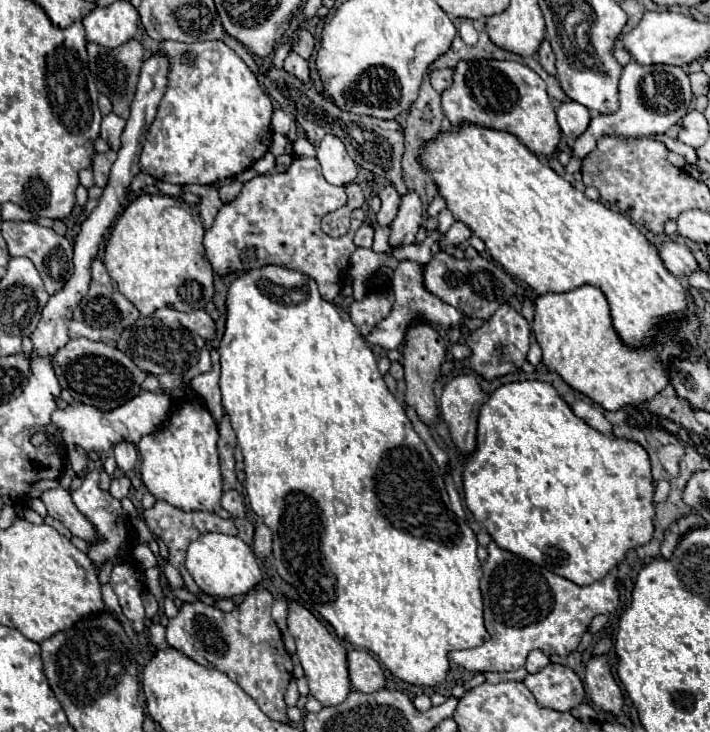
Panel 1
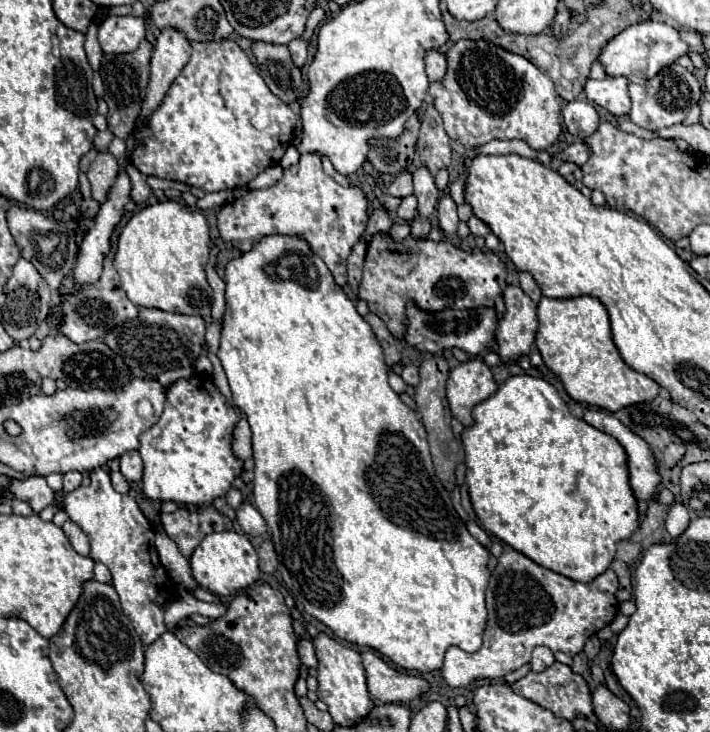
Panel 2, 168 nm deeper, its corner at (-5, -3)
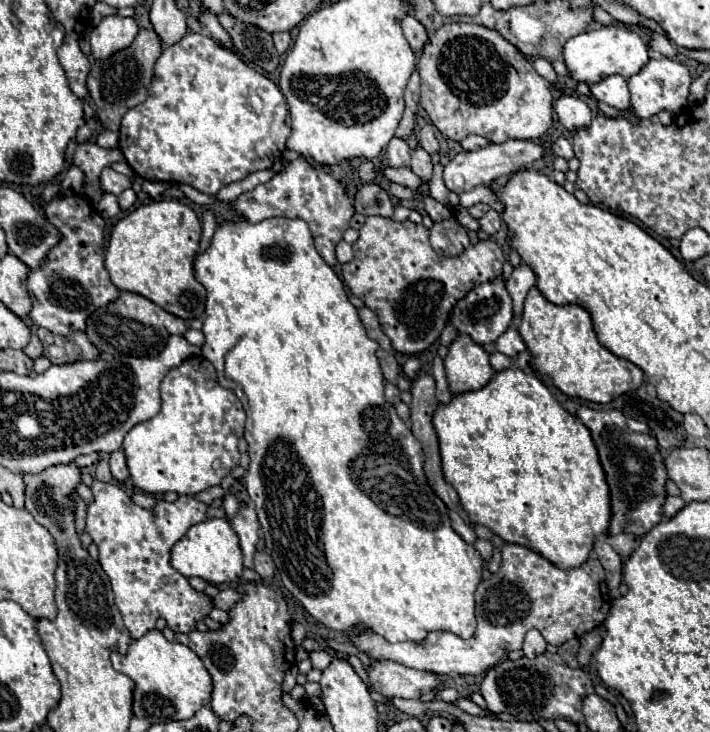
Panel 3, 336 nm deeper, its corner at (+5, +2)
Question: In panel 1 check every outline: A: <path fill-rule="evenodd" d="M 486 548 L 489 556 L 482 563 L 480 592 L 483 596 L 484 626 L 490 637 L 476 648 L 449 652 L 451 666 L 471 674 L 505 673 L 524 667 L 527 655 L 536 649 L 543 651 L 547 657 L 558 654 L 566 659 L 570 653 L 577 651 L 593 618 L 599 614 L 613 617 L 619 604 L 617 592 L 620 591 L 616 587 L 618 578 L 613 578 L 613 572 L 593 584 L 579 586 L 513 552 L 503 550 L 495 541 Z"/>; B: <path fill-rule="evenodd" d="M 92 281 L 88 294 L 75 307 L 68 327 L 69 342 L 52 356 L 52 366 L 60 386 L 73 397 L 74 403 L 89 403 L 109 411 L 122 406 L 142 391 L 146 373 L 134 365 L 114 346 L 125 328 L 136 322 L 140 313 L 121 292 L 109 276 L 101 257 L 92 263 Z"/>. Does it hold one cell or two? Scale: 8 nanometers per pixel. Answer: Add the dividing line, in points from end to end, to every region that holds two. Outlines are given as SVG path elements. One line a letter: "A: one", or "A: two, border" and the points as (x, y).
A: one
B: two, border (70, 339), (82, 336), (113, 344)

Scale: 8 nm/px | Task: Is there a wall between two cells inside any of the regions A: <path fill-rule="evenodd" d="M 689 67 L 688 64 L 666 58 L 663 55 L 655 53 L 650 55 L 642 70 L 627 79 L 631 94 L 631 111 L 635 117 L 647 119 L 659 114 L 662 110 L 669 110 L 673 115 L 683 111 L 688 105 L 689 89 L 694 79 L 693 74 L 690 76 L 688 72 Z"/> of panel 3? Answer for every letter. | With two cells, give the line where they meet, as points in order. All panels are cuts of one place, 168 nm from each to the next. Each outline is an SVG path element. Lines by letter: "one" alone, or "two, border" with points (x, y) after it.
A: one

